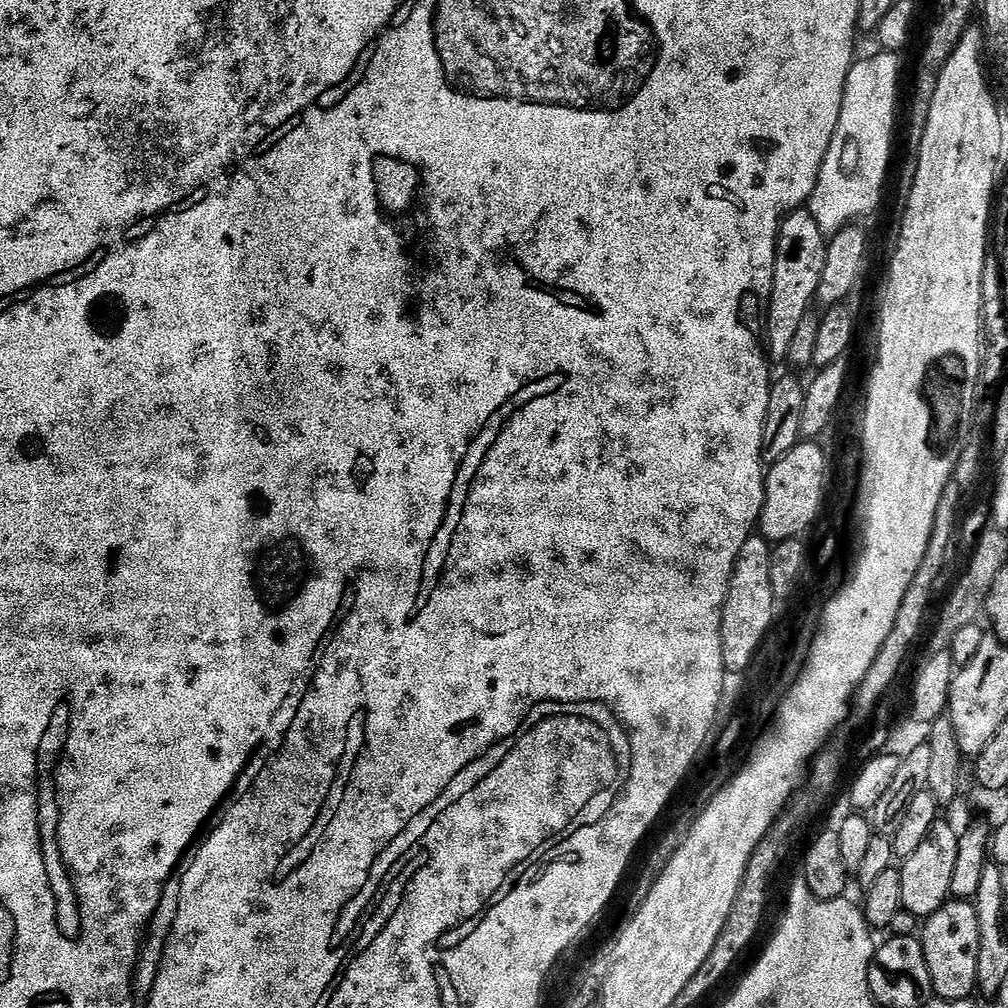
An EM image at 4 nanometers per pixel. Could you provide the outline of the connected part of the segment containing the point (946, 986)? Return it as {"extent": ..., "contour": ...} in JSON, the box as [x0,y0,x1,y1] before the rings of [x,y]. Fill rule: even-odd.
{"extent":[922,898,978,1000],"contour":[[[964,898],[949,899],[933,915],[923,921],[922,943],[926,954],[926,966],[930,966],[932,991],[942,1000],[967,1000],[977,991],[978,982],[978,914],[975,903]]]}

